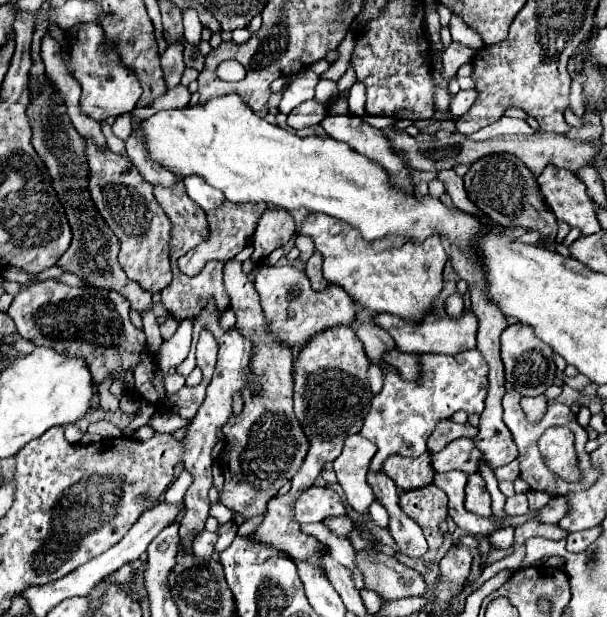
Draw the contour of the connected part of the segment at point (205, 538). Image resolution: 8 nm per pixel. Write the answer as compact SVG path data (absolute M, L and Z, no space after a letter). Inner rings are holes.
M200 532L200 534L194 538L194 542L192 542L194 554L196 554L198 558L208 558L208 556L212 556L216 540L218 540L218 534L216 534L216 532Z

